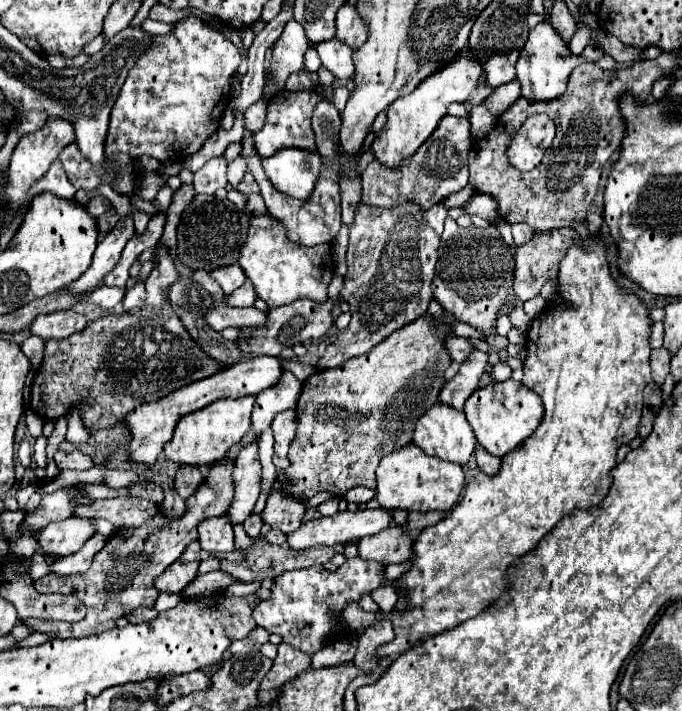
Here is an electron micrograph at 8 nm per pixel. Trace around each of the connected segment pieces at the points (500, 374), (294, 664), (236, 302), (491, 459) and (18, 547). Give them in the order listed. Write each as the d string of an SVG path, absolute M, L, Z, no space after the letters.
M498 363L498 365L490 371L490 375L492 375L494 381L506 381L506 379L512 377L512 369L510 369L506 363Z
M280 643L274 665L266 679L260 683L260 691L278 689L300 673L310 671L310 659L312 657L308 653L300 653L300 649L292 649L288 643Z
M246 279L244 285L228 297L228 305L232 305L232 307L252 307L254 299L256 299L256 289L254 289L252 281Z
M482 447L476 449L476 461L478 461L478 469L486 475L496 475L500 469L500 457L486 453L486 449L482 449Z
M18 537L10 541L10 549L20 557L30 557L34 551L40 549L40 545L36 543L34 537Z

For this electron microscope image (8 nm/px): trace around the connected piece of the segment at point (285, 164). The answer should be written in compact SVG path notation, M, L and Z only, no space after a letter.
M282 149L264 159L264 171L272 185L294 199L308 199L314 193L316 179L322 171L320 153L304 153L304 149Z

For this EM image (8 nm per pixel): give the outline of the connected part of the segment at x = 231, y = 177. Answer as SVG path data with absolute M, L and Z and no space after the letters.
M236 157L236 159L228 165L228 183L230 183L232 187L238 187L246 171L248 171L246 161L244 161L242 157Z

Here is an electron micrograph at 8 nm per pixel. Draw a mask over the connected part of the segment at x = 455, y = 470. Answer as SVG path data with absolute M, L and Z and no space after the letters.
M414 443L396 453L388 453L376 469L376 499L384 509L404 509L404 511L450 511L462 491L464 491L464 473L462 465L440 461L438 457L428 457Z

